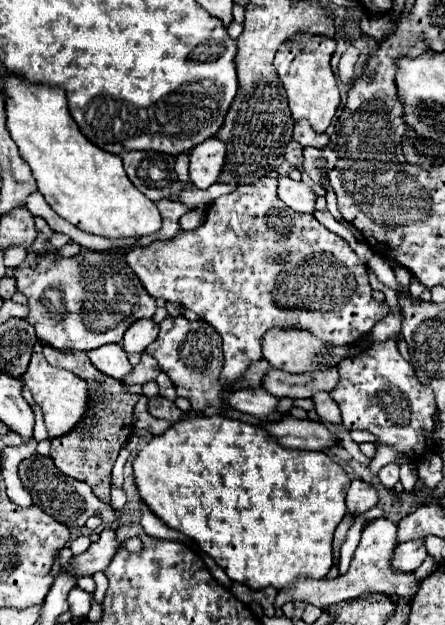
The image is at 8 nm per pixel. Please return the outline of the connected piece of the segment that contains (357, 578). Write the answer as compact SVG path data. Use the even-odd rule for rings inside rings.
M378 518L372 520L364 530L362 530L362 540L354 552L350 570L344 576L338 576L334 580L296 580L292 584L288 584L286 588L278 590L278 596L275 599L275 607L282 608L286 602L310 602L314 606L330 606L330 604L338 604L344 600L354 600L354 598L362 598L366 594L386 594L386 596L400 596L404 600L412 600L420 588L420 580L412 574L412 572L404 572L404 578L398 578L396 570L392 568L390 560L394 556L394 548L398 546L398 538L396 538L396 524L392 524L388 518Z

